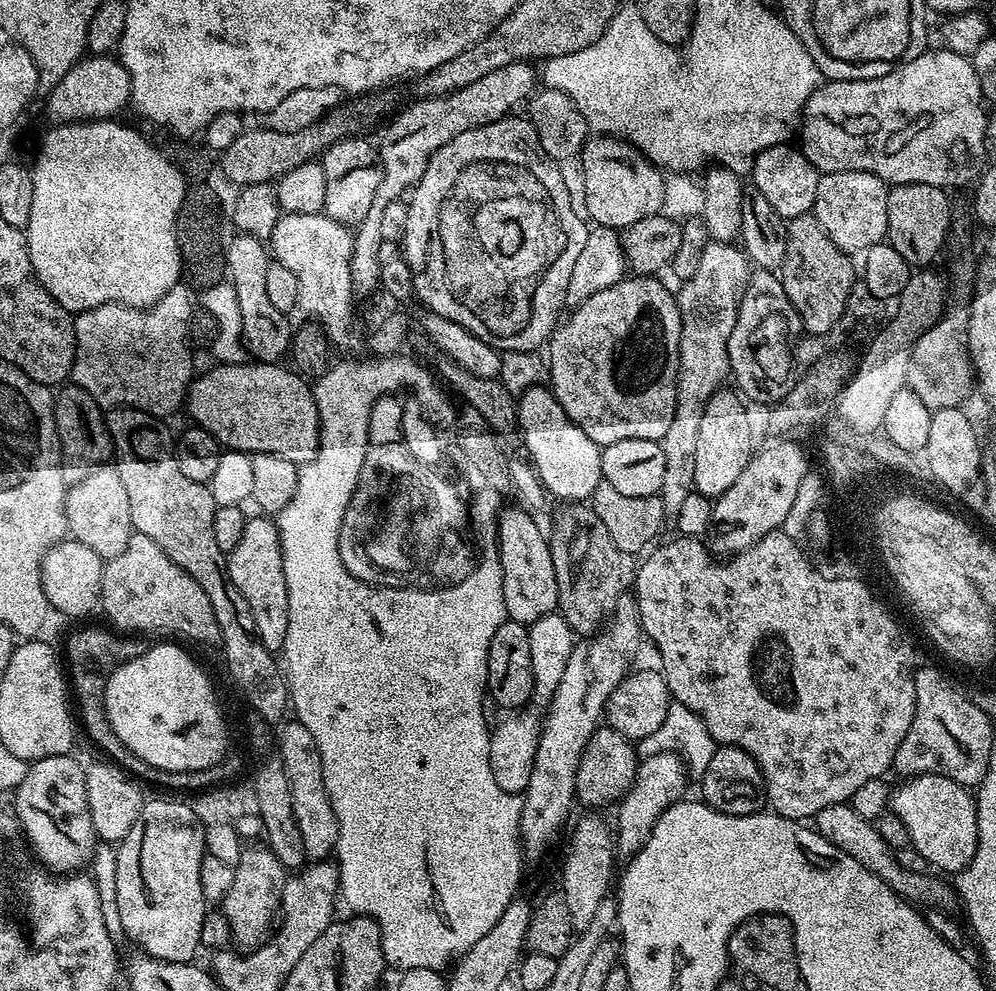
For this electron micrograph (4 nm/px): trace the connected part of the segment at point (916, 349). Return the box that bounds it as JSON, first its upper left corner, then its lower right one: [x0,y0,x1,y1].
[905,324,974,413]

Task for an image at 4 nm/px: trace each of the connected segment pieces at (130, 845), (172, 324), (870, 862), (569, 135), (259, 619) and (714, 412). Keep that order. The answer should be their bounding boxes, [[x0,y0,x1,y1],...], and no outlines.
[[116,800,206,964],[71,282,194,414],[814,803,957,910],[526,86,590,217],[227,514,290,654],[692,388,754,498]]

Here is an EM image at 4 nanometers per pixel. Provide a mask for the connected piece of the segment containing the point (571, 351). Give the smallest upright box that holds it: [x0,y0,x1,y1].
[546,275,682,446]

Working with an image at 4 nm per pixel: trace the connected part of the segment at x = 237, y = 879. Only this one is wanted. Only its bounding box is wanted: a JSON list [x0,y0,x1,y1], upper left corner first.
[222,847,286,950]

